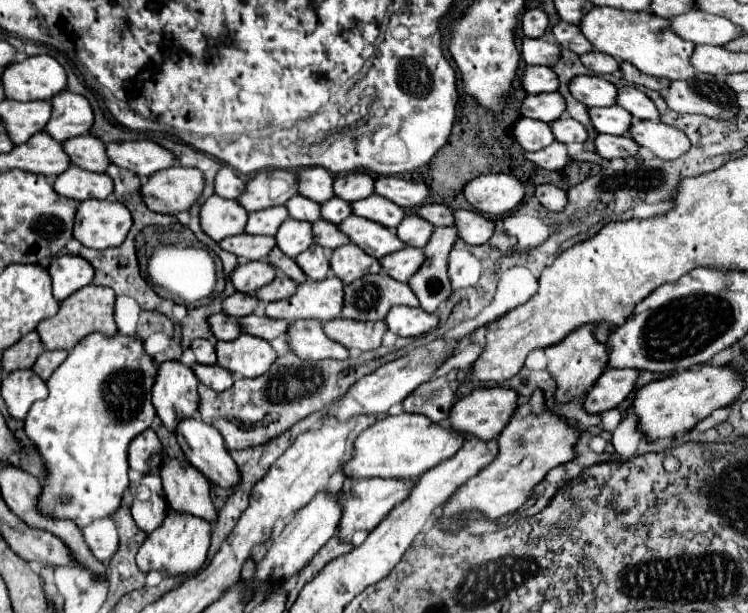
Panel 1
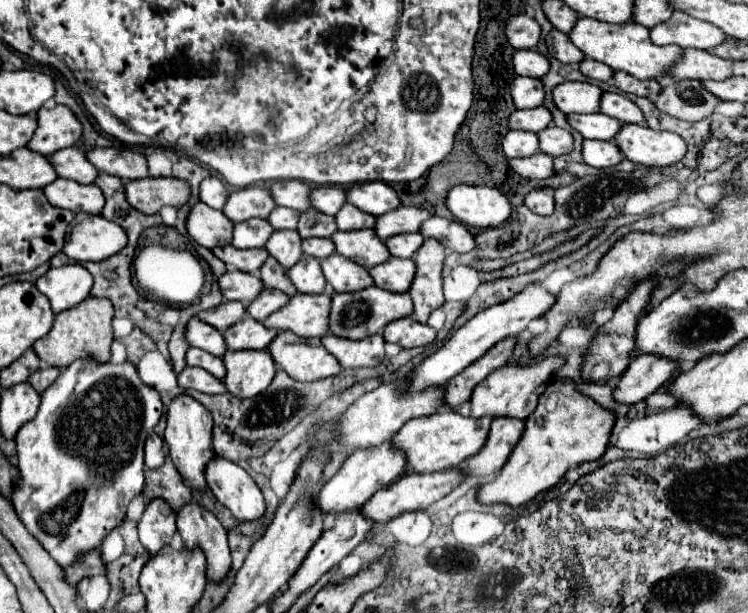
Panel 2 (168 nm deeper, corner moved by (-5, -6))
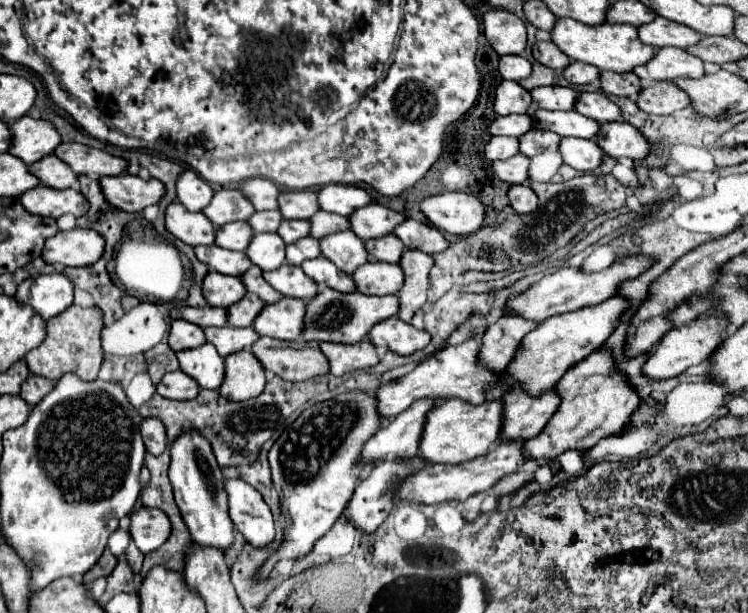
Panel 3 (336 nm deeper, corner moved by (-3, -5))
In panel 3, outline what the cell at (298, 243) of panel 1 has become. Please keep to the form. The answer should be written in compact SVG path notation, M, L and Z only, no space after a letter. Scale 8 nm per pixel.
M254 233L254 239L244 253L252 265L260 267L262 271L272 271L284 263L286 243L282 243L278 233Z

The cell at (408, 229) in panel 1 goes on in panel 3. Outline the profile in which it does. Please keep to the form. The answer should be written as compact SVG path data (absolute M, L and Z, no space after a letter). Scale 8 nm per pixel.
M384 235L378 239L368 239L366 251L368 251L370 259L384 261L384 263L398 263L398 259L402 257L404 245L394 235Z

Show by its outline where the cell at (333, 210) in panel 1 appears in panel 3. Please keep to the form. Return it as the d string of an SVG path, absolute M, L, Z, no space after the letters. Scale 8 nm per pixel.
M282 221L282 227L278 227L278 235L284 239L284 243L294 243L300 237L306 237L310 231L308 221Z

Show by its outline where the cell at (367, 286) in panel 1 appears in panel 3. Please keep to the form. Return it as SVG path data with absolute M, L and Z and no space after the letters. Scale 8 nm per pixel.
M324 287L306 307L302 339L304 341L358 343L368 335L368 331L374 327L374 323L394 317L396 313L398 313L398 297L396 295L374 297L374 295L362 295L358 291L356 293L338 293L330 287Z

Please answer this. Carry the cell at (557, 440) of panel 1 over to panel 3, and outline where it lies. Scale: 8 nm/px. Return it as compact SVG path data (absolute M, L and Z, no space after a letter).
M600 347L590 353L584 361L570 367L566 375L556 385L562 403L552 415L550 423L534 439L528 439L524 445L526 459L556 459L566 449L592 449L600 439L622 433L630 423L632 413L640 407L640 397L636 389L628 383L626 375L616 369L612 359L612 349Z

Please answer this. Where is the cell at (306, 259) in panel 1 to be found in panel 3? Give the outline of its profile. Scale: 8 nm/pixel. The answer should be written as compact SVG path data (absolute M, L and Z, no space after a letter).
M286 263L274 271L266 271L264 279L284 297L308 301L318 293L318 285L310 277L306 277L300 267L292 267Z

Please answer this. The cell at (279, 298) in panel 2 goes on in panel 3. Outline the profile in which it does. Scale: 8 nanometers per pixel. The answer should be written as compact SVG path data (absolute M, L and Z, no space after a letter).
M246 293L244 299L240 299L238 303L230 305L226 309L228 311L228 325L230 327L250 327L262 307L264 307L264 303L254 293Z

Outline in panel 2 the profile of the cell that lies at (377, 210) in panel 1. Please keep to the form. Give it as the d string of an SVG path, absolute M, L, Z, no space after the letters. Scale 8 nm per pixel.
M346 204L340 208L336 222L338 230L360 230L360 228L374 228L376 218L368 216L366 212L360 212L358 208L352 208L352 204Z

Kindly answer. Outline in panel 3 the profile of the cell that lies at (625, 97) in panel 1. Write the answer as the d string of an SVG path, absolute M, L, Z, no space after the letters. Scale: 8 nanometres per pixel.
M580 93L574 103L574 109L598 123L620 119L618 105L614 105L604 93Z

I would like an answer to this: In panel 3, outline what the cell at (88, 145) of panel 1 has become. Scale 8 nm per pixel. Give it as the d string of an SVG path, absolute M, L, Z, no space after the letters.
M48 155L44 159L40 159L38 163L30 165L30 173L36 175L40 179L42 185L52 187L52 189L76 189L78 187L78 175L74 175L74 171L58 161L56 155Z

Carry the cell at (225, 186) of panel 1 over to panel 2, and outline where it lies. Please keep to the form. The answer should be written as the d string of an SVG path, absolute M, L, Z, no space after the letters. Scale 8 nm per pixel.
M208 176L202 184L200 184L200 200L206 202L208 206L222 210L226 200L228 200L228 190L224 186L224 182L216 176Z

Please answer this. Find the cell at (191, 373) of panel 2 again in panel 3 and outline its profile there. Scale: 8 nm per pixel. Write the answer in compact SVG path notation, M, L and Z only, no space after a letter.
M172 371L166 373L160 383L156 385L156 393L166 397L166 399L174 399L174 401L186 401L186 399L194 399L198 395L200 387L194 385L194 379L190 379L186 373L182 371Z

